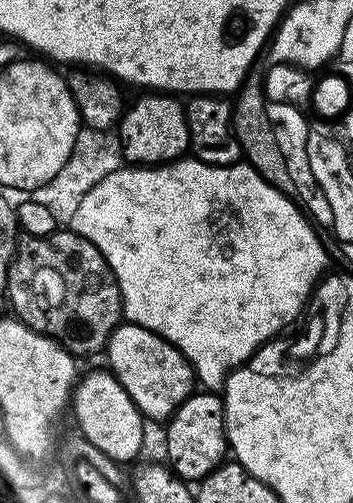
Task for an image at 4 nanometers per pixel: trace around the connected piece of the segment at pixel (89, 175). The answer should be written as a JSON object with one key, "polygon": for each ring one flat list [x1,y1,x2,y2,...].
{"polygon":[[80,127,77,142,73,142,73,154,69,154,69,162,45,182,45,186,35,189,33,198,47,207,49,214,53,214,56,225,70,225,73,214,77,214,77,206,81,206,81,198,101,182,101,178,109,178,117,169,124,167,125,161,121,142,114,131,93,130]]}

